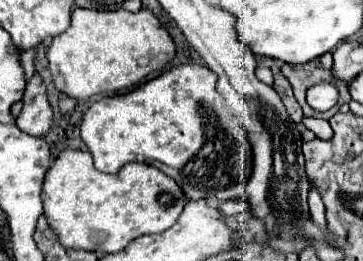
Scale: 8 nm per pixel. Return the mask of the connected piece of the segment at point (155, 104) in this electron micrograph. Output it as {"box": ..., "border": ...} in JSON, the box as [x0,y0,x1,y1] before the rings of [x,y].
{"box":[81,65,253,201],"border":[[[179,65],[125,95],[103,97],[93,103],[83,115],[81,139],[91,151],[95,167],[103,173],[117,173],[125,163],[141,161],[155,165],[165,175],[173,177],[193,201],[209,197],[215,197],[217,201],[241,199],[253,169],[251,143],[247,131],[235,123],[233,115],[227,111],[223,97],[215,89],[215,83],[215,73],[205,65]]]}

